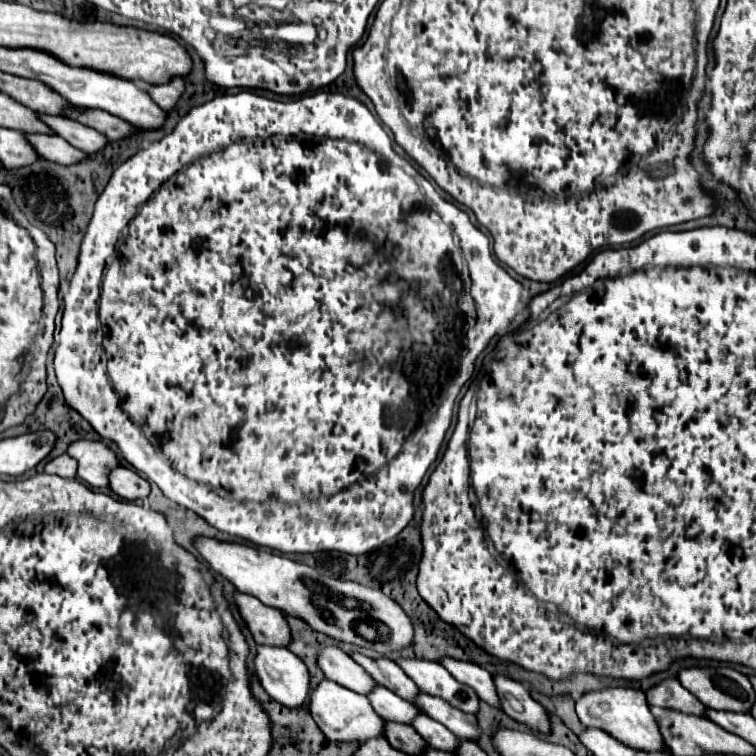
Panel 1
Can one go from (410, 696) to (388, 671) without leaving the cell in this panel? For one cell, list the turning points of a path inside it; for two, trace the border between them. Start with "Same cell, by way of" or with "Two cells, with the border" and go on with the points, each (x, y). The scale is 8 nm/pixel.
Same cell, by way of (399, 682)

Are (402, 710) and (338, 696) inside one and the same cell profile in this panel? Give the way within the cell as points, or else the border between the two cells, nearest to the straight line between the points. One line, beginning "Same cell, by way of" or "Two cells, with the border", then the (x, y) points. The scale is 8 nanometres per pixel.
Two cells, with the border (367, 696), (369, 702), (372, 704), (372, 707), (376, 710), (376, 713), (379, 713), (380, 717), (383, 717), (387, 722)

